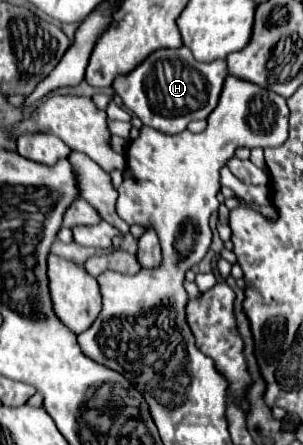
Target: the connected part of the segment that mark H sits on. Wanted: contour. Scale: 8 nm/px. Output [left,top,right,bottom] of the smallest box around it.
[113,46,227,134]

